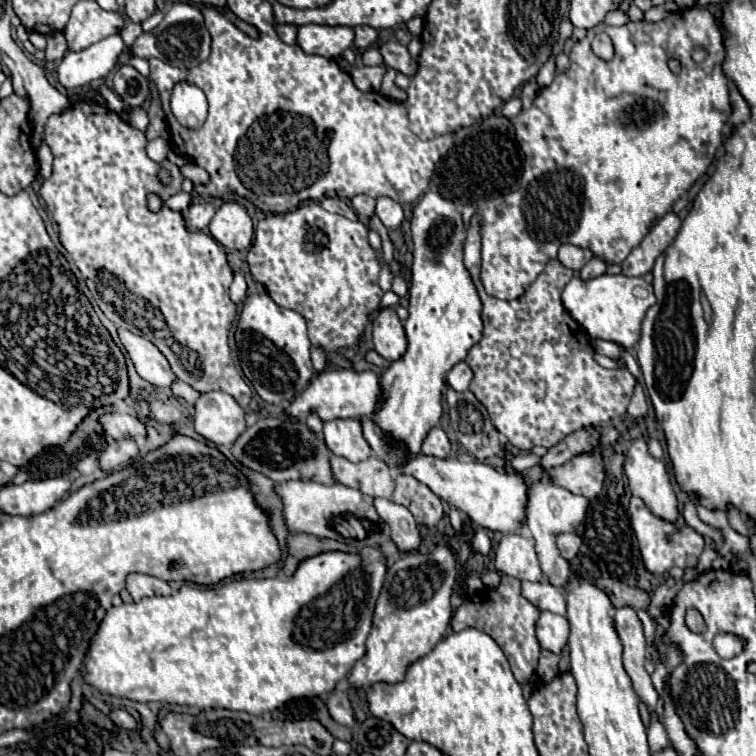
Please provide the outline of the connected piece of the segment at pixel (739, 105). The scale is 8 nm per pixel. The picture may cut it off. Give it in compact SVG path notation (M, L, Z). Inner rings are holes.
M733 84L729 86L729 102L731 102L731 108L733 108L731 118L729 118L731 126L737 126L739 122L745 122L745 120L749 118L749 106L747 106L747 102L743 100L743 96L735 90Z

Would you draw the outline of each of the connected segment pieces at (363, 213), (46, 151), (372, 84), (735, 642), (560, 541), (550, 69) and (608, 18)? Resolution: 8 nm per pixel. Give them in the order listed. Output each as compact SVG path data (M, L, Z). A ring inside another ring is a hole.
M355 196L351 198L351 204L355 208L355 212L359 214L359 218L367 220L373 216L373 210L375 210L375 200L369 198L369 196Z
M43 140L39 144L39 150L37 150L37 164L39 164L39 174L43 178L49 178L51 176L51 162L53 162L53 154L51 154L51 148L47 146L47 142Z
M361 66L351 70L351 78L359 90L369 92L369 90L379 90L385 72L387 66Z
M717 634L713 646L721 658L733 658L745 648L745 640L739 638L737 634Z
M559 534L557 538L557 546L563 554L563 558L573 560L581 548L581 538L577 534Z
M555 54L549 58L549 62L539 70L539 74L537 74L537 86L539 88L543 88L543 86L549 86L551 82L553 82L553 78L555 78Z
M613 10L605 16L604 23L607 26L623 26L625 22L629 22L629 16L623 10Z

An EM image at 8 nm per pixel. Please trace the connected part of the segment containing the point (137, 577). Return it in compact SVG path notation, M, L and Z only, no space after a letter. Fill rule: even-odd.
M129 574L125 588L135 602L139 602L145 596L169 596L171 594L171 586L165 580L149 576L149 574Z

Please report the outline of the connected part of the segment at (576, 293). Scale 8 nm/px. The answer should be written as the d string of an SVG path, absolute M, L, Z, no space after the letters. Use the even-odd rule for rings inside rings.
M603 274L587 282L583 282L581 278L573 278L563 290L563 306L587 330L591 338L615 342L625 350L631 350L639 342L641 322L645 318L647 308L653 304L653 286L647 284L643 278L627 278L623 274Z

